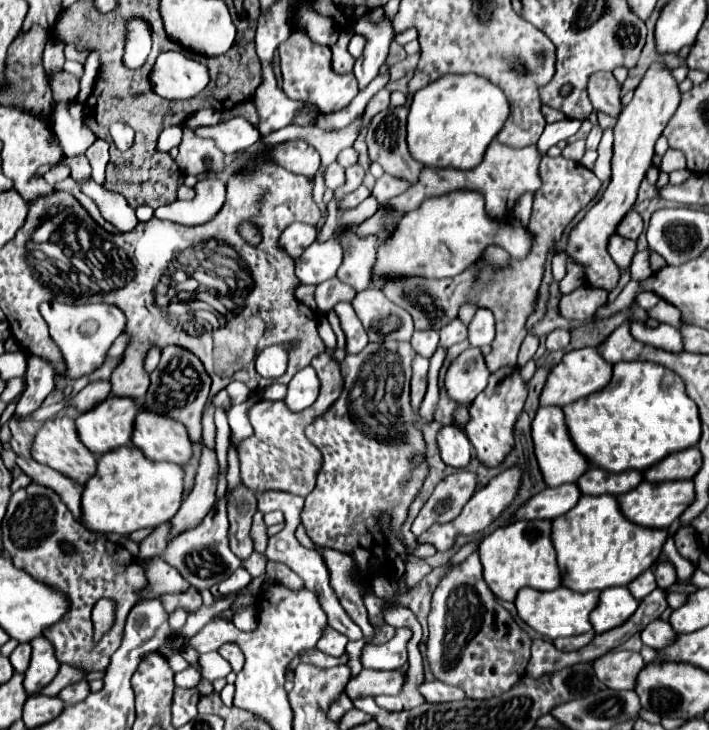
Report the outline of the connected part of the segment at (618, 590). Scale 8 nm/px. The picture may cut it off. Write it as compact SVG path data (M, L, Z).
M611 587L601 591L597 607L591 611L589 621L595 633L609 631L625 623L637 609L637 601L631 597L627 587Z

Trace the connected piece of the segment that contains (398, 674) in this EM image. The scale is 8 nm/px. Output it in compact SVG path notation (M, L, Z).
M363 669L357 679L351 679L345 687L349 697L377 697L377 695L399 695L405 685L403 671L371 671Z

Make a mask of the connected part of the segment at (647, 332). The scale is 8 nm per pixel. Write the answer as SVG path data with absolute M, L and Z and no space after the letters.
M635 321L635 323L631 323L631 335L635 339L639 339L641 343L653 345L653 347L669 351L669 353L683 353L685 351L683 341L681 341L681 333L669 325L659 325L655 329L649 329L641 321Z

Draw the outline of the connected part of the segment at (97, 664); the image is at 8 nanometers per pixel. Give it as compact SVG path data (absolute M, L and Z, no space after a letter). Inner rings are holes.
M35 483L11 495L7 513L1 523L1 533L3 547L15 567L69 597L67 613L59 619L59 623L43 631L43 637L49 639L55 647L55 657L59 659L59 663L79 665L85 667L85 671L103 671L109 665L111 655L121 645L121 633L127 613L139 601L135 591L145 585L145 575L137 559L131 557L131 553L123 545L111 543L107 537L89 535L79 525L79 521L73 519L71 511L63 505L57 493ZM65 545L71 547L71 551L63 549ZM99 599L115 601L115 623L103 635L103 639L95 643L91 609Z

